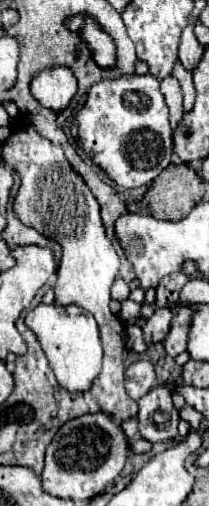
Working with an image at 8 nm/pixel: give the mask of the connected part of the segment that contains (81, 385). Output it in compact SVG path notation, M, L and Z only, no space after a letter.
M38 305L24 317L24 323L38 337L60 387L80 393L88 391L90 383L98 377L102 367L102 341L94 317L76 305Z

